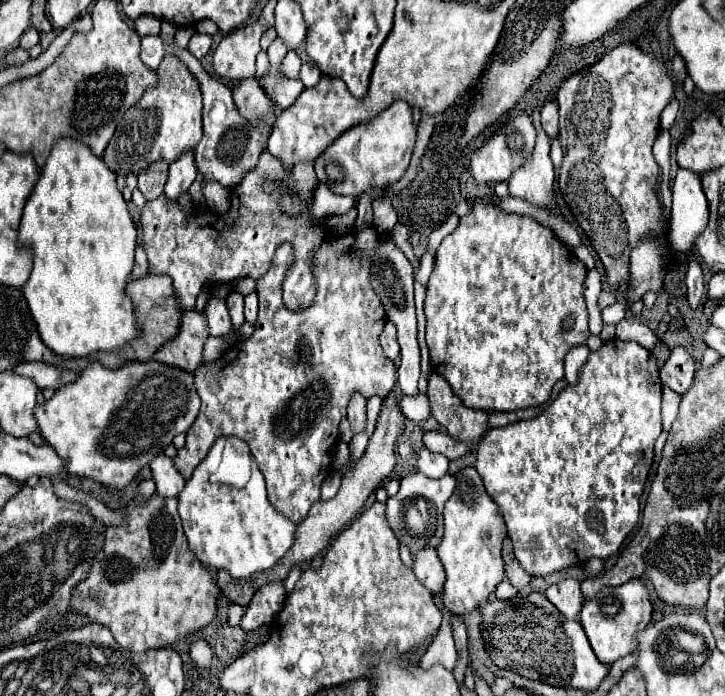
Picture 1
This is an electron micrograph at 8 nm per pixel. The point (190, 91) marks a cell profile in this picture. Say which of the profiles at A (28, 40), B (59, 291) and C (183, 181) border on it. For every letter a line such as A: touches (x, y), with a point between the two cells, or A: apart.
A: apart
B: touches (107, 165)
C: touches (180, 154)

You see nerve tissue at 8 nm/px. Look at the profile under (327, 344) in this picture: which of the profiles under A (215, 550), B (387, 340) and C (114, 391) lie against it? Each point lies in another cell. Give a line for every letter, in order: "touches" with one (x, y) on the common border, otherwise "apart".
A: touches (257, 466)
B: touches (381, 345)
C: touches (199, 398)

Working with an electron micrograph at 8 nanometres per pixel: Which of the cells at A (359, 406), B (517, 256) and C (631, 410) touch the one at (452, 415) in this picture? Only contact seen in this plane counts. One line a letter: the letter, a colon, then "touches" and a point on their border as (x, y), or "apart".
A: apart
B: touches (457, 395)
C: touches (482, 438)

